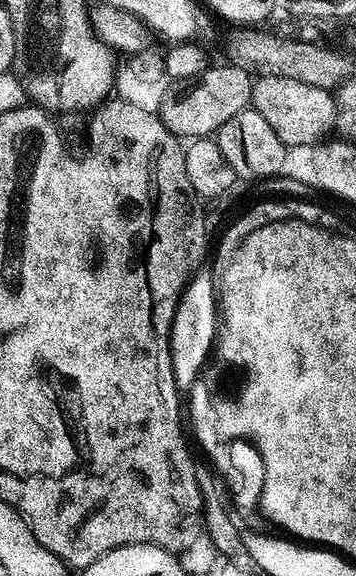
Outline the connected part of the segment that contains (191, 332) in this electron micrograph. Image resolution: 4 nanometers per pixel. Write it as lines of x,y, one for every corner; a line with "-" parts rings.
211,268
201,273
194,274
187,285
180,303
176,307
176,315
171,327
171,359
173,377
176,380
176,387
185,391
196,381
204,360
209,360
214,349
214,342
218,337
218,285
214,280
214,273

